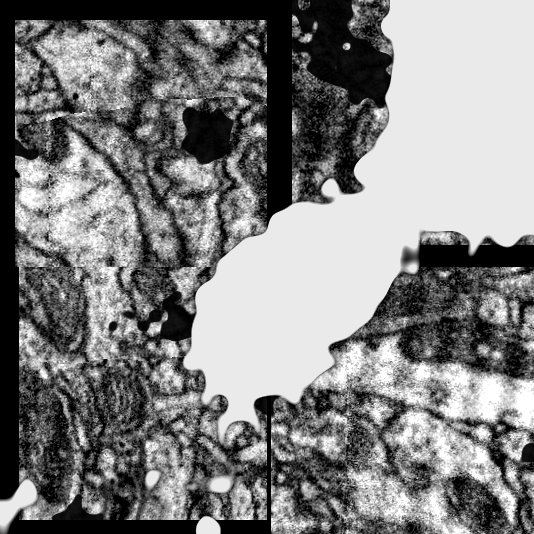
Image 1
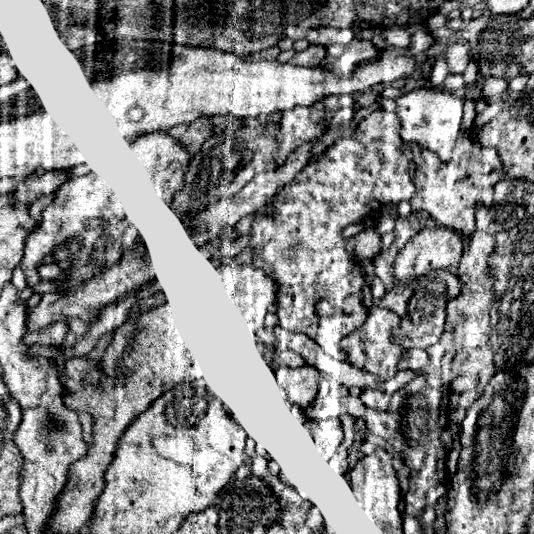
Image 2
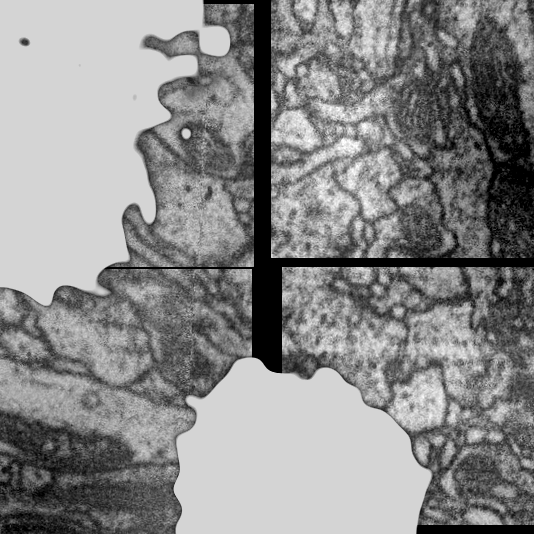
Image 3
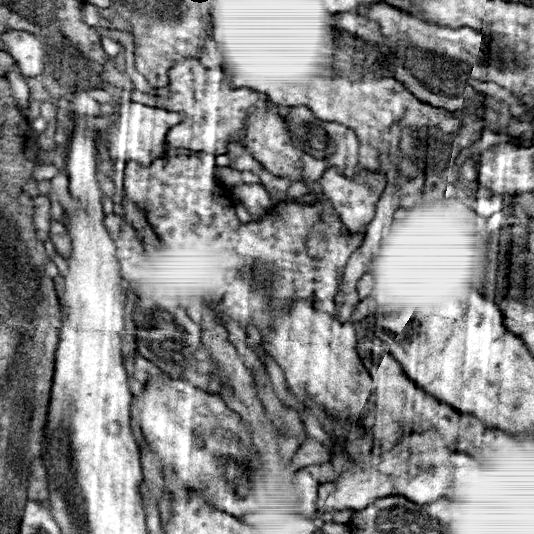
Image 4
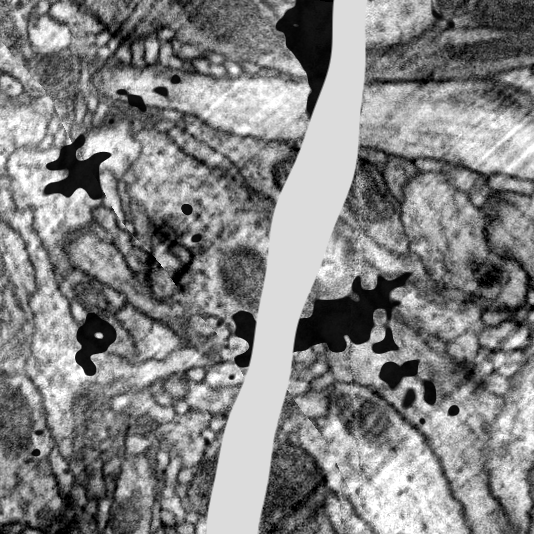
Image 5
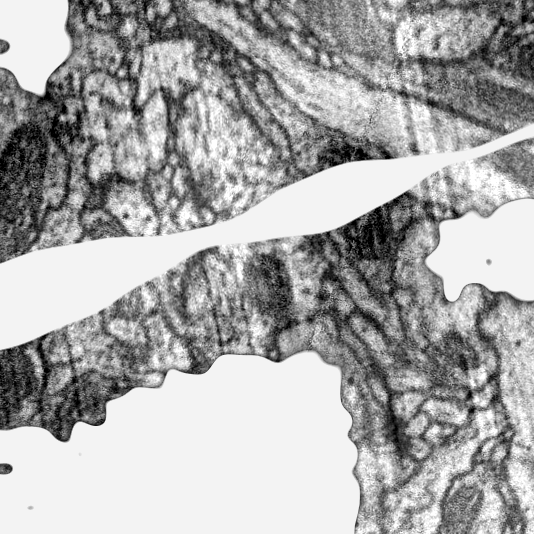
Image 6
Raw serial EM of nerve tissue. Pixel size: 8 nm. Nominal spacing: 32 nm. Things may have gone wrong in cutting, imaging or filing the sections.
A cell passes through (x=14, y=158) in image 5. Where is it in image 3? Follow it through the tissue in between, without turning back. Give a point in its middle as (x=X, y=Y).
(x=443, y=335)

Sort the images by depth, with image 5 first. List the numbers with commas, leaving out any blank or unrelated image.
5, 6, 4, 2, 3, 1

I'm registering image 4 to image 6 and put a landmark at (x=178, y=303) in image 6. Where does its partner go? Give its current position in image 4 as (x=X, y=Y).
(x=309, y=198)

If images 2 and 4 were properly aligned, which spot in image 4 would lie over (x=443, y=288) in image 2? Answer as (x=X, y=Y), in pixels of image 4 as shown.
(x=301, y=121)

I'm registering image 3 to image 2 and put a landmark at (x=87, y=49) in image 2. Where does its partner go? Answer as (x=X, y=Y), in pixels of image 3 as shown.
(x=38, y=461)

